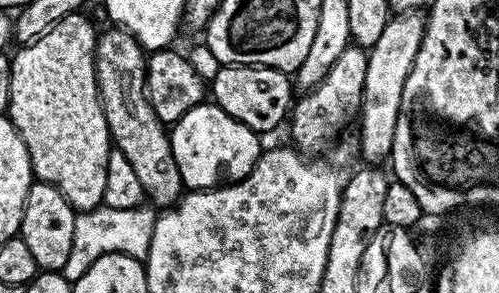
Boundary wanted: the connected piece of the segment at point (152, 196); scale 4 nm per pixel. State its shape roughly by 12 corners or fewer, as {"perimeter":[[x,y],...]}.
{"perimeter":[[108,27],[96,82],[111,144],[145,198],[185,192],[169,130],[154,115],[146,51]]}

